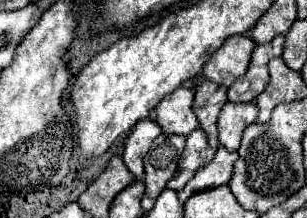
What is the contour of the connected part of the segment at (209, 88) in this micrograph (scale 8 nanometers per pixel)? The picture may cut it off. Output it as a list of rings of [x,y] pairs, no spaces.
[[[203,81],[201,85],[197,85],[195,89],[195,99],[193,99],[193,113],[199,119],[201,129],[207,133],[207,141],[211,145],[211,149],[219,147],[217,141],[217,117],[221,107],[227,103],[227,89],[211,83],[211,81]]]

